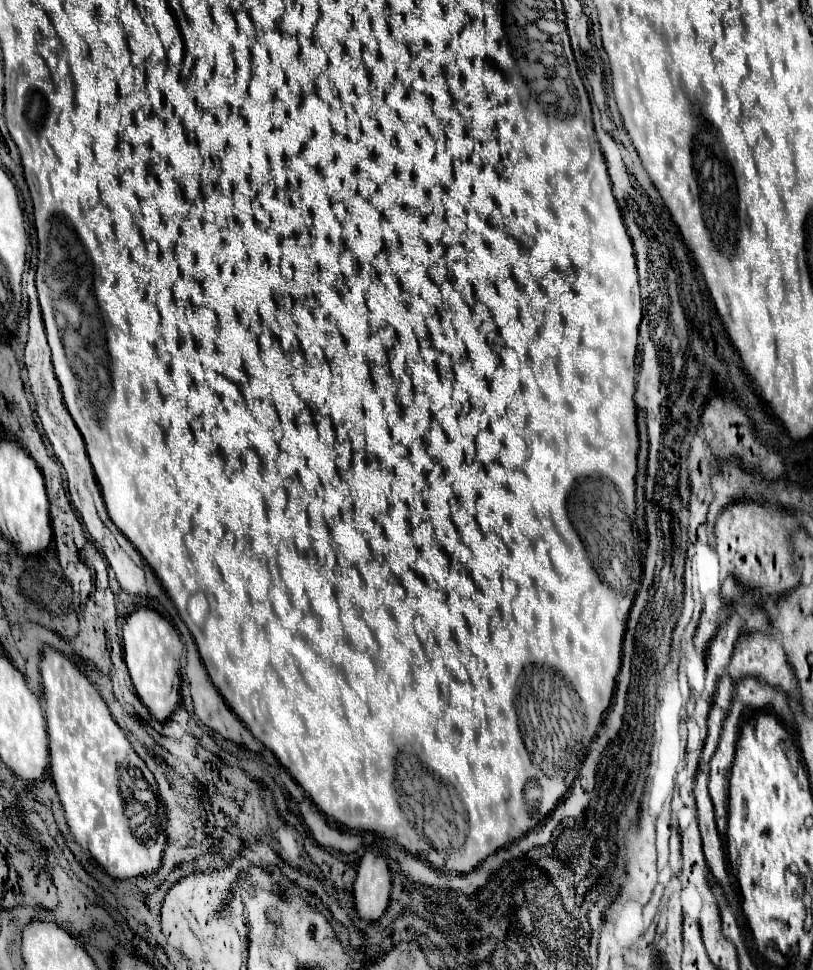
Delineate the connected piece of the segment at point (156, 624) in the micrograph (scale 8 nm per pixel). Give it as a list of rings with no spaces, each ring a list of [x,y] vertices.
[[[138,608],[124,622],[122,646],[124,646],[124,662],[128,666],[138,698],[158,722],[166,722],[170,714],[180,706],[180,676],[178,676],[180,654],[182,654],[180,636],[172,628],[172,624],[166,622],[158,612],[150,608]]]

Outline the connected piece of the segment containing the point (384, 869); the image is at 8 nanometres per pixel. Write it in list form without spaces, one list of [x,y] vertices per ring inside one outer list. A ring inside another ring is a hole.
[[[366,852],[358,864],[354,882],[354,908],[362,920],[380,920],[384,914],[392,890],[392,876],[388,864]]]

